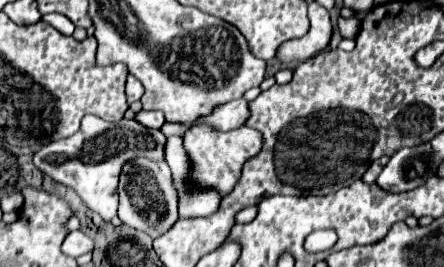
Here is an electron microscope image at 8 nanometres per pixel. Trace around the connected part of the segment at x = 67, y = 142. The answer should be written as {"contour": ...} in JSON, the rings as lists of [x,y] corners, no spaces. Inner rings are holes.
{"contour":[[[88,116],[84,118],[80,130],[74,136],[42,146],[40,164],[36,166],[52,180],[70,186],[90,210],[94,210],[106,222],[110,222],[110,218],[116,216],[116,206],[118,206],[116,182],[120,176],[120,166],[128,158],[136,158],[136,156],[164,160],[164,144],[166,144],[166,136],[160,130],[144,128],[136,120],[122,118],[120,122],[104,122],[102,118]]]}

